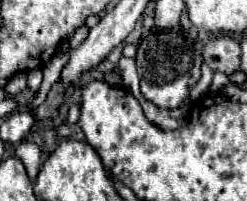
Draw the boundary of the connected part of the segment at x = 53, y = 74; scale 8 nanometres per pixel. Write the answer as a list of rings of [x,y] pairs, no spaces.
[[[67,49],[61,57],[53,57],[53,59],[45,65],[45,69],[43,69],[43,83],[41,83],[41,87],[39,87],[37,97],[35,97],[33,102],[28,105],[29,113],[33,113],[33,111],[35,111],[35,107],[39,107],[39,105],[47,99],[47,93],[49,93],[49,91],[51,91],[51,87],[59,81],[61,67],[67,63],[67,53],[69,53],[69,49]]]

